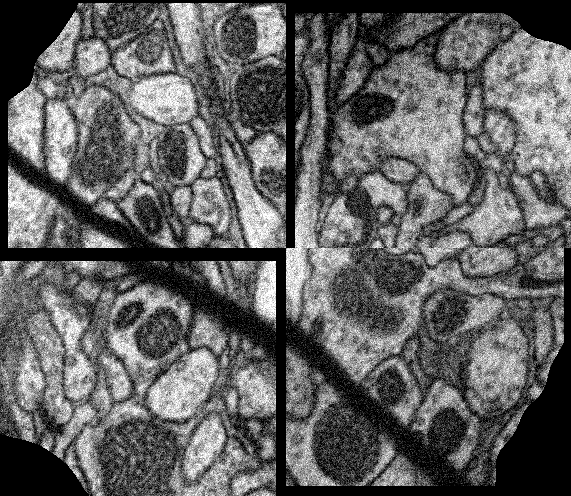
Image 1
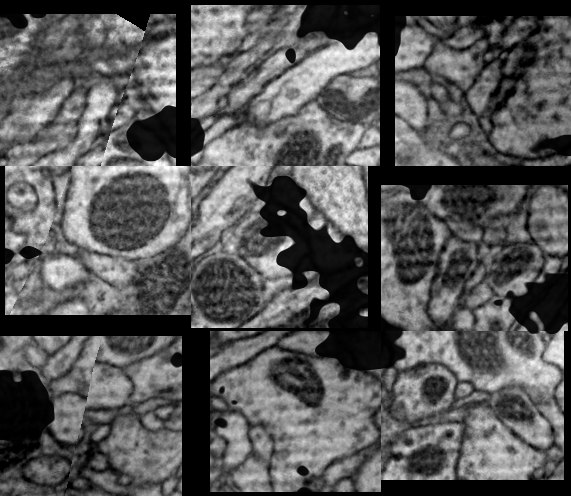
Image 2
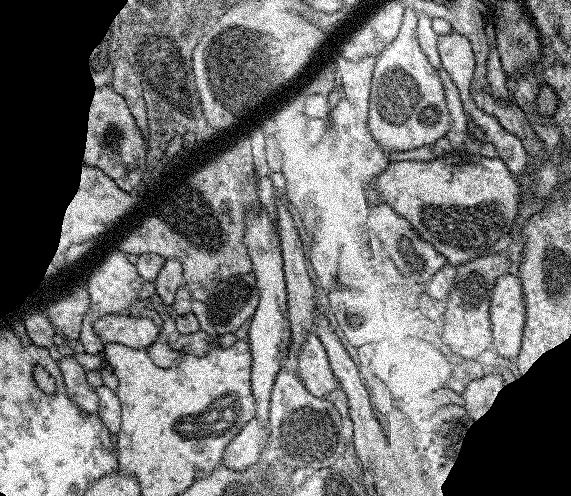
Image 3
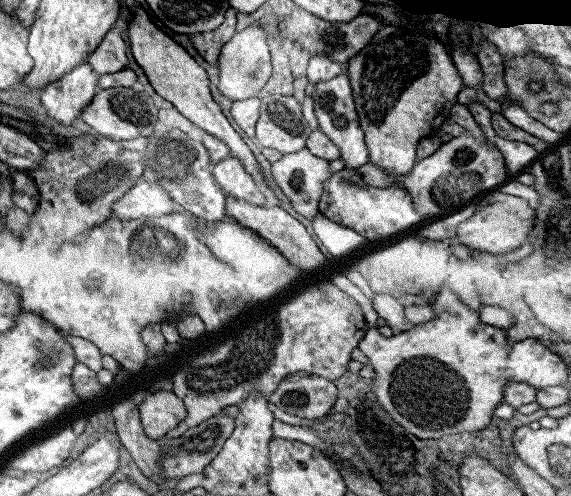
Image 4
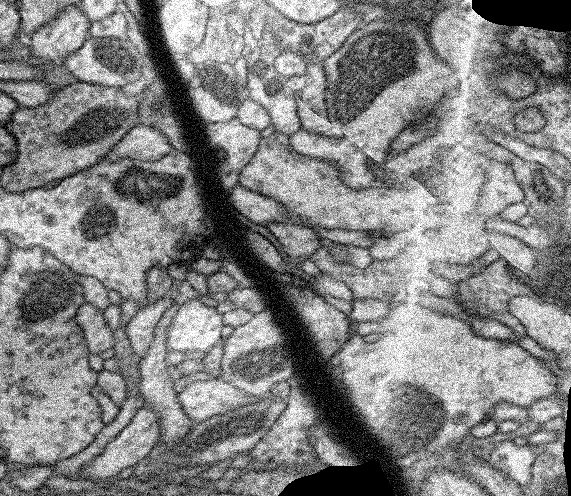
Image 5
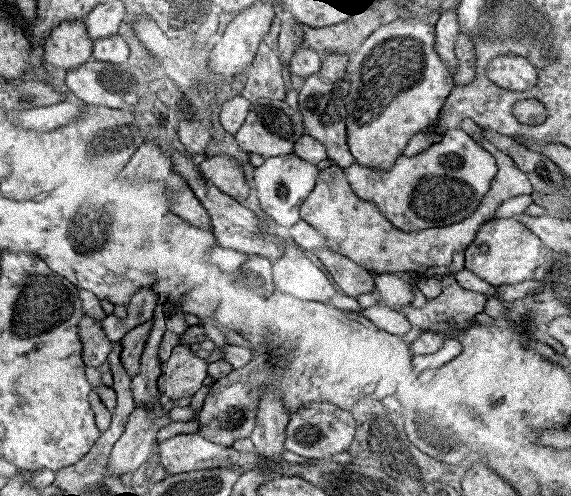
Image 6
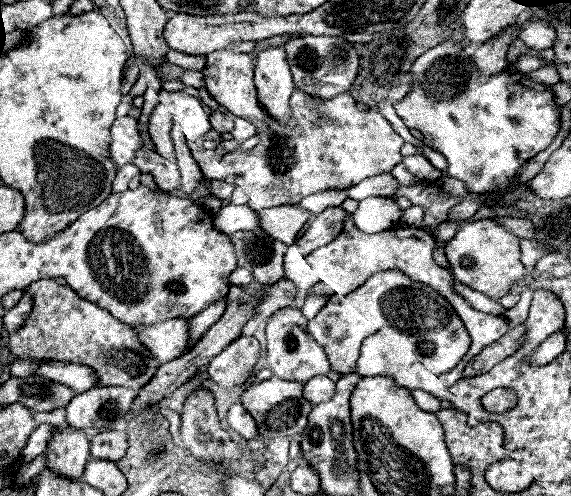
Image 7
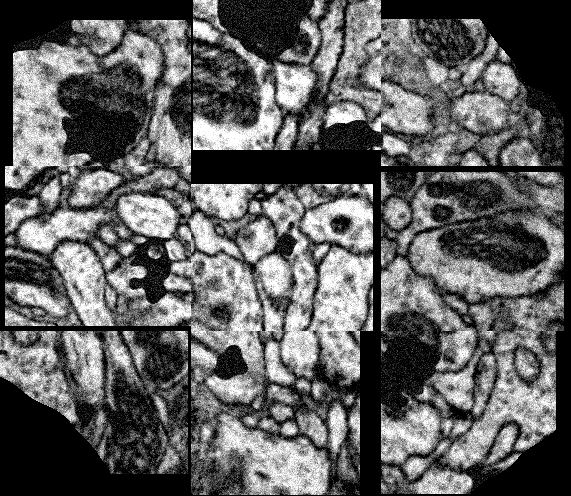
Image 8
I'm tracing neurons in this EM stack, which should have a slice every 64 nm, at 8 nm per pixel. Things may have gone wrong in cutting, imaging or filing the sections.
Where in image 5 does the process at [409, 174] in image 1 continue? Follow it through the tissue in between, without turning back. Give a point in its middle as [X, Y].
[158, 285]

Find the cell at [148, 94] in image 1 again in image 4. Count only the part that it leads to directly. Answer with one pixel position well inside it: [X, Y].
[244, 62]

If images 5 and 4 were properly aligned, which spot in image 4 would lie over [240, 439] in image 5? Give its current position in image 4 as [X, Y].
[193, 463]

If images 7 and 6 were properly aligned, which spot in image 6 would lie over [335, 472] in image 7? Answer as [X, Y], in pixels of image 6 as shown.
[334, 67]

